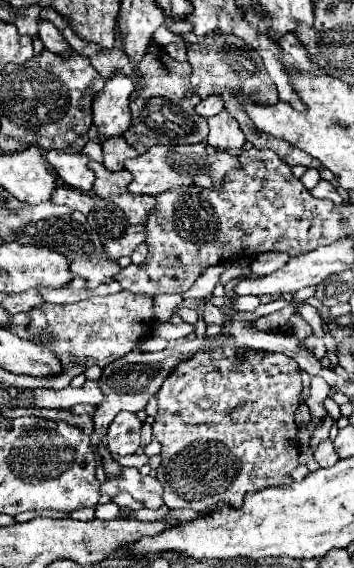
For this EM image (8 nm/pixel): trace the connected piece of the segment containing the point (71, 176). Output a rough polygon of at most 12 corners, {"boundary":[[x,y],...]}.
{"boundary":[[48,151],[48,163],[58,177],[80,191],[90,191],[92,157]]}

